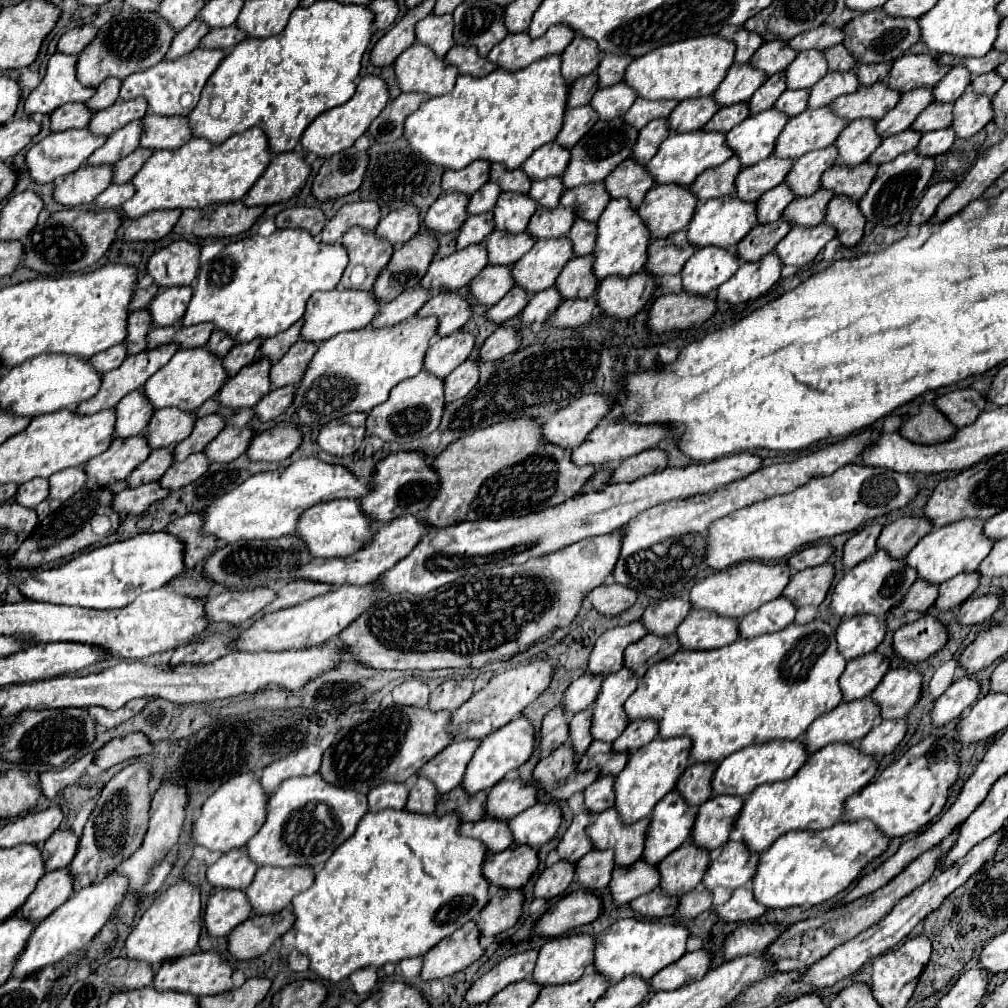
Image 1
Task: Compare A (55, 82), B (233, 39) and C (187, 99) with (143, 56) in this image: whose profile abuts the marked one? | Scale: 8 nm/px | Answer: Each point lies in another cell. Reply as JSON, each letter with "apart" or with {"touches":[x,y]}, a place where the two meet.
{"A":{"touches":[78,78]},"B":"apart","C":{"touches":[142,71]}}

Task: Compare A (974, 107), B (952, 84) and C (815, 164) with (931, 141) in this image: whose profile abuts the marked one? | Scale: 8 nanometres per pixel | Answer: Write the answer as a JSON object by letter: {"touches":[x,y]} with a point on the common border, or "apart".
{"A":{"touches":[954,131]},"B":"apart","C":"apart"}

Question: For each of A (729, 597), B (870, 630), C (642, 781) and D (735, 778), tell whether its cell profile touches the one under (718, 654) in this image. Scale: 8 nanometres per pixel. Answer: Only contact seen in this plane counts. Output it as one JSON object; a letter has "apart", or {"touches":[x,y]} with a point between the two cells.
{"A":"apart","B":{"touches":[837,646]},"C":{"touches":[678,736]},"D":{"touches":[759,743]}}

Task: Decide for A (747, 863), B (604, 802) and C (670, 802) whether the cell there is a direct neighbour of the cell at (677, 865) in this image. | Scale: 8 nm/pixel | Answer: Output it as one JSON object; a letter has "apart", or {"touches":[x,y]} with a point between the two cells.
{"A":{"touches":[704,874]},"B":"apart","C":{"touches":[670,853]}}

